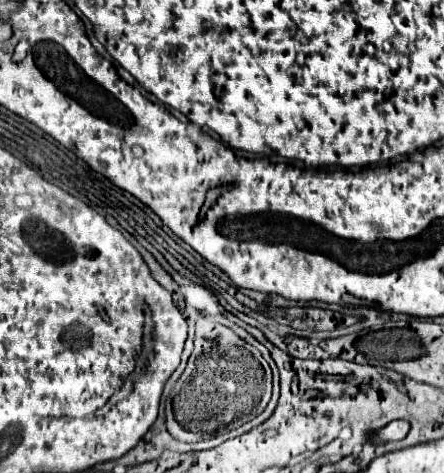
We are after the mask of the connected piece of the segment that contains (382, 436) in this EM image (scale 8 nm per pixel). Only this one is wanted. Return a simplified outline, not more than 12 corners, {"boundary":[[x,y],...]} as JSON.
{"boundary":[[390,422],[370,437],[377,443],[399,441],[407,436],[409,422]]}

